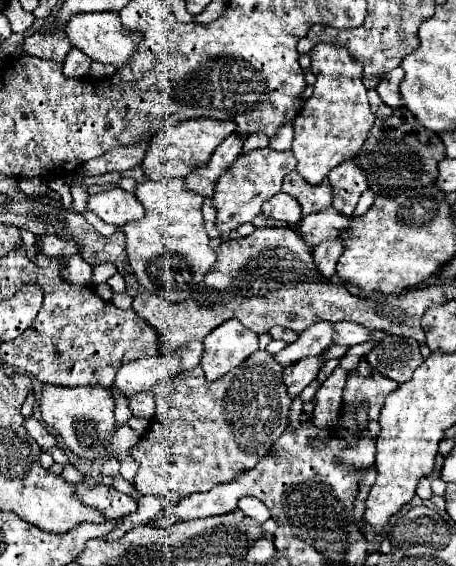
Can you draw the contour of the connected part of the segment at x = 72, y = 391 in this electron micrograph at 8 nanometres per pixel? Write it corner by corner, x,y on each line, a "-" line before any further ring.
44,384
42,396
40,396
40,416
46,422
46,426
54,432
58,432
58,438
70,454
74,454
80,460
96,462
96,460
108,460
112,458
108,450
108,440
112,438
116,430
114,420
114,398
112,392
102,386
76,386
76,388
64,388
64,386
50,386

